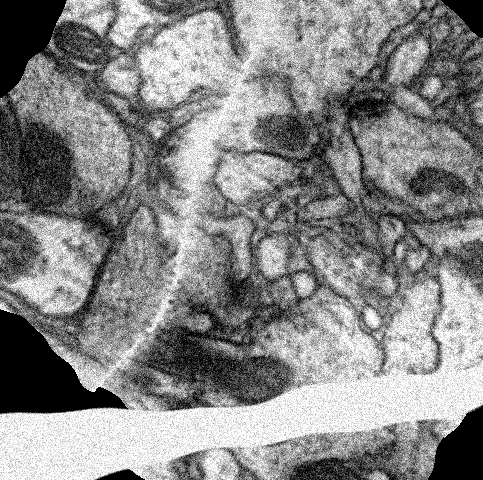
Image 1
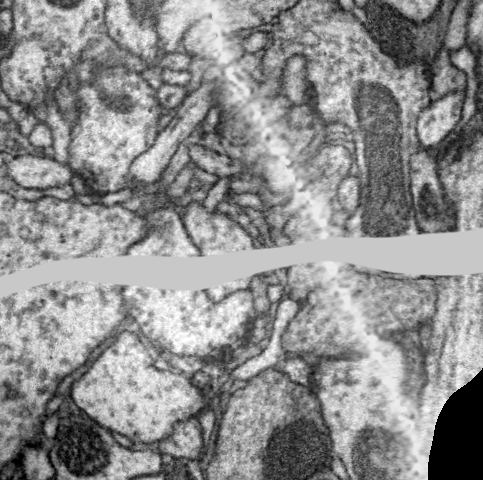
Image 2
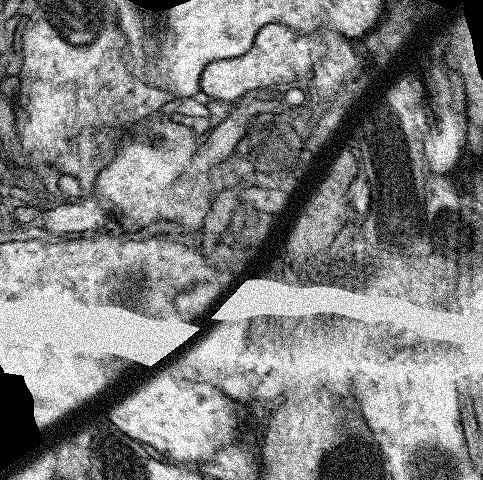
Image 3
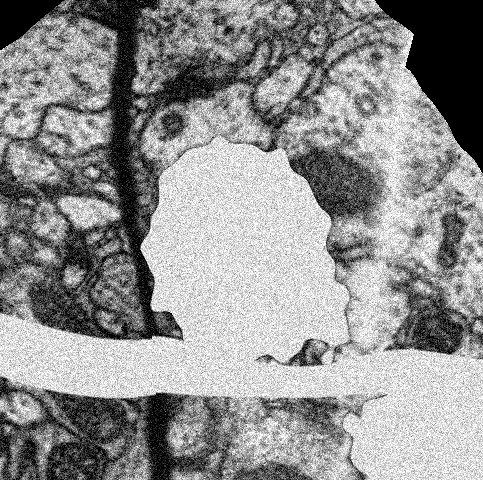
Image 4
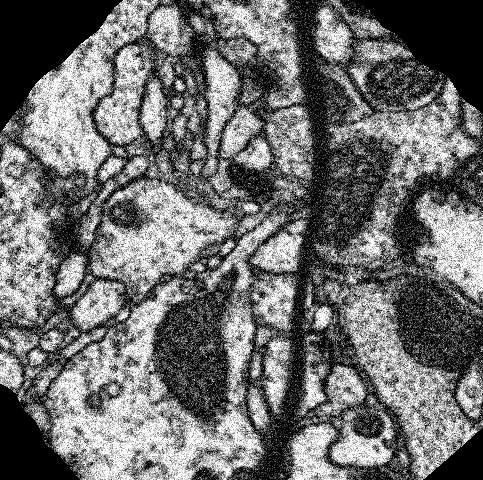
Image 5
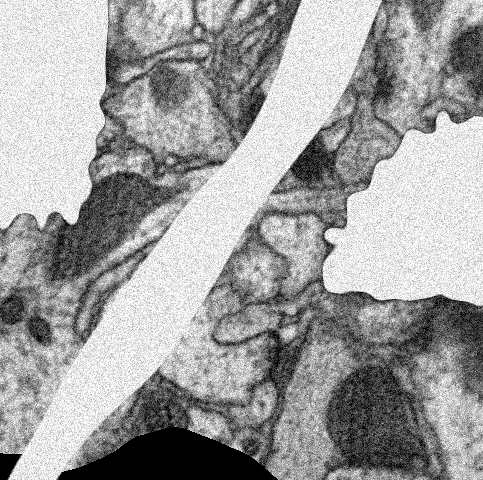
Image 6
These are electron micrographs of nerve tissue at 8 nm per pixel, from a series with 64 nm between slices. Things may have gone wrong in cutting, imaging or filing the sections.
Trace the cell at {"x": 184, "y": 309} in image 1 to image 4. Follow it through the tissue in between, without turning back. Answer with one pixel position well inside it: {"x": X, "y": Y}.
{"x": 108, "y": 321}

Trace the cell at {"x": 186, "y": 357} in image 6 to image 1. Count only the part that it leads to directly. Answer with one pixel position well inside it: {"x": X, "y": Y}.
{"x": 196, "y": 54}

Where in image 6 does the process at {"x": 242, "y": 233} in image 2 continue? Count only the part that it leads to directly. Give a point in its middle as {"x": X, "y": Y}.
{"x": 302, "y": 240}

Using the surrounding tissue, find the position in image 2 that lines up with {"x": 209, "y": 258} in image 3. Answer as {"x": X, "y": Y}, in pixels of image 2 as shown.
{"x": 165, "y": 217}

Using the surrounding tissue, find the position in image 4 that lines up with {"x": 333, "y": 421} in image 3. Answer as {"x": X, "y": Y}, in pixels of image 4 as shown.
{"x": 243, "y": 452}

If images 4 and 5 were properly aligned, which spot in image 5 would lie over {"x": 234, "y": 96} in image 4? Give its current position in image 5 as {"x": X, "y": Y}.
{"x": 99, "y": 269}

